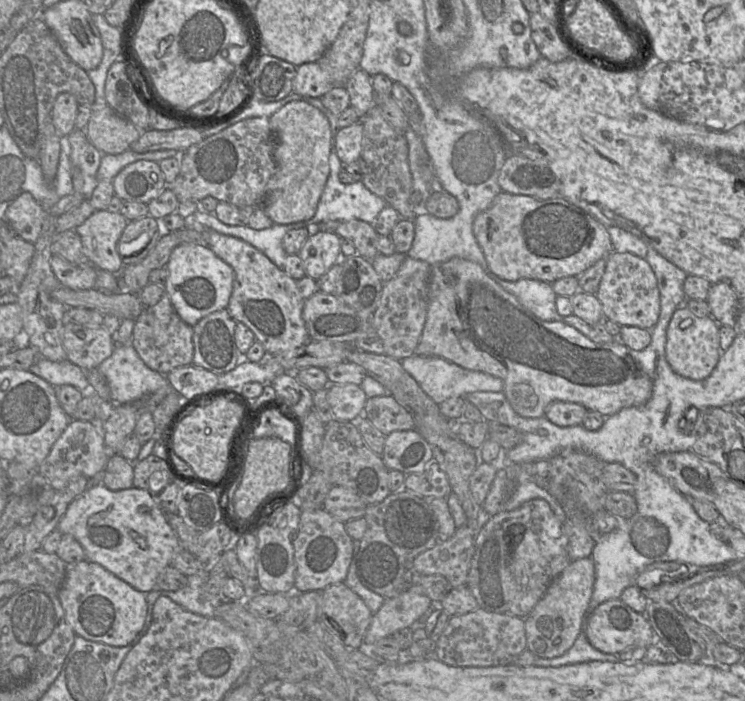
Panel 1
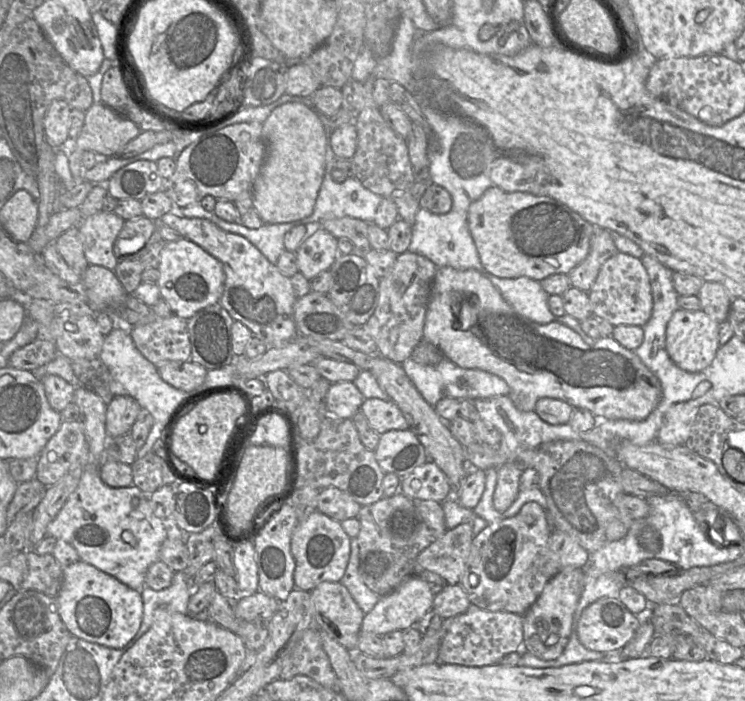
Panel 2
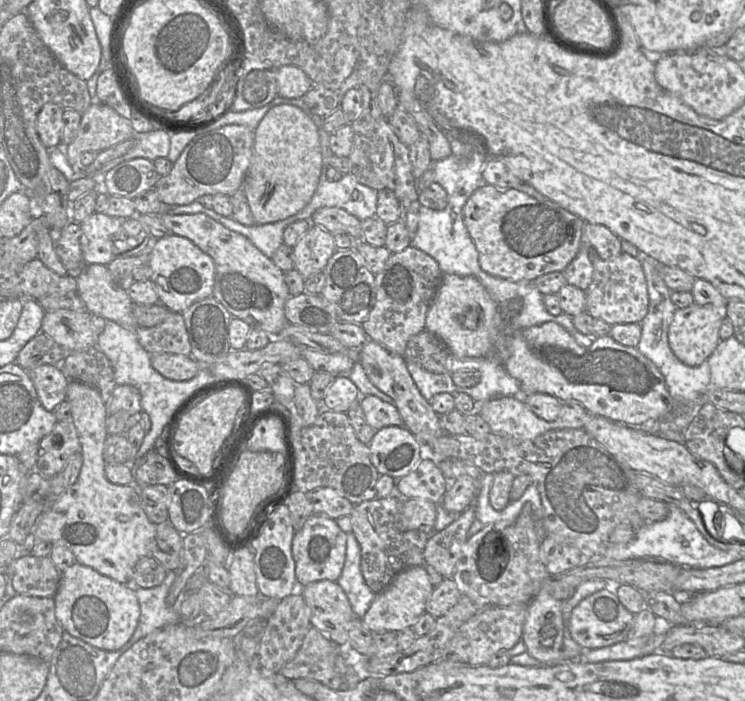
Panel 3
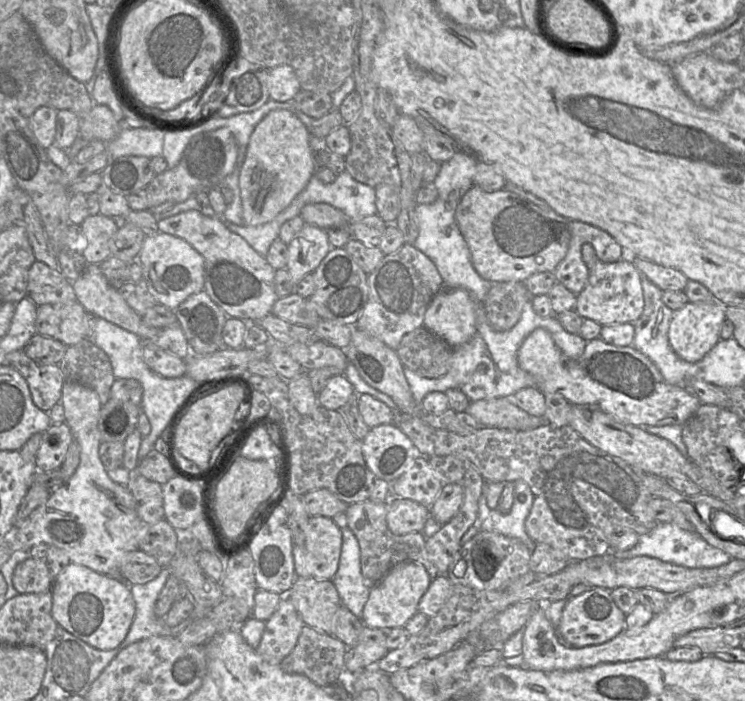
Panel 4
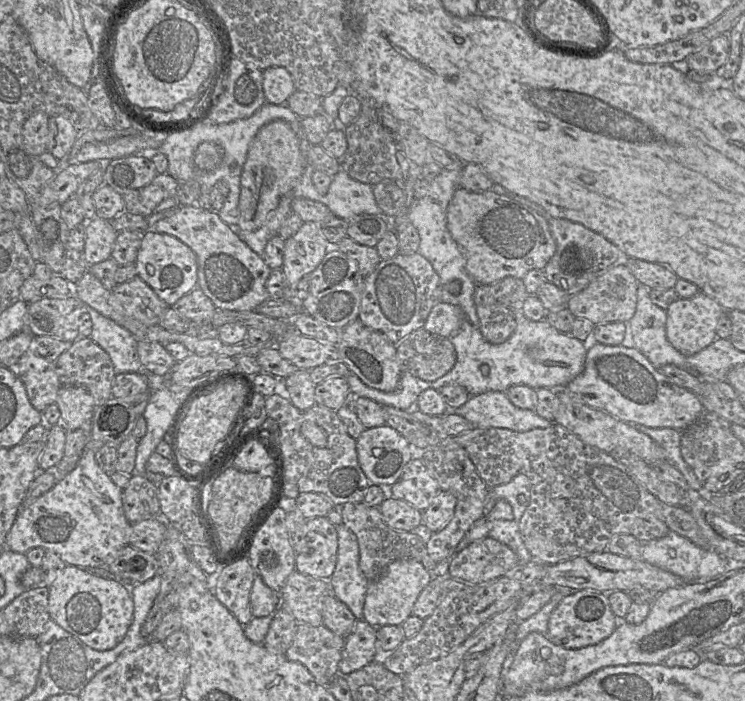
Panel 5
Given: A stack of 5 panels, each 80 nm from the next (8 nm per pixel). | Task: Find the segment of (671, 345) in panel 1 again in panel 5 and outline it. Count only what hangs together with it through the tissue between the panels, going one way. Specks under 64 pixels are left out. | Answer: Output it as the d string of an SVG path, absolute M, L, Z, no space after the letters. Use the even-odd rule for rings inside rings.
M703 292L690 298L678 298L667 311L666 336L670 344L684 356L692 356L708 347L716 338L720 318L726 313L723 307Z

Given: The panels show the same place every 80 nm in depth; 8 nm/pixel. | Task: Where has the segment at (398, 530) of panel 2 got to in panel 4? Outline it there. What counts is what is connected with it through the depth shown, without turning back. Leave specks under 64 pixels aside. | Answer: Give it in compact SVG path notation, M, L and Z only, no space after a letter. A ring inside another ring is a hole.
M363 502L349 504L345 515L347 527L351 529L360 547L361 572L370 584L378 583L394 566L403 562L417 562L424 566L431 581L440 575L439 571L428 560L425 549L426 537L422 532L411 532L403 535L393 534L387 525L387 502Z

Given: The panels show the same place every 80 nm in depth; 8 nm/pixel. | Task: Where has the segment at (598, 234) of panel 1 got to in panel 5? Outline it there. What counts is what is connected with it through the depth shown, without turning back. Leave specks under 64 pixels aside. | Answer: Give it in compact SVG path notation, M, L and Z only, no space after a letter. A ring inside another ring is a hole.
M458 187L447 206L446 224L465 258L468 274L477 285L492 284L507 276L523 278L532 269L544 268L556 251L547 216L492 190L470 191Z

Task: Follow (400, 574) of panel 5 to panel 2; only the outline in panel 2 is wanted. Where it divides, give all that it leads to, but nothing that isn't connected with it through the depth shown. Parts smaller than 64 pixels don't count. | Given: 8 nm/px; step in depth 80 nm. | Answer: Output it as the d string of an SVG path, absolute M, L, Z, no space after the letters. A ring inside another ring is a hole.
M413 575L391 593L381 596L374 608L364 615L361 632L383 636L395 630L404 631L419 621L432 608L433 593L426 581Z

